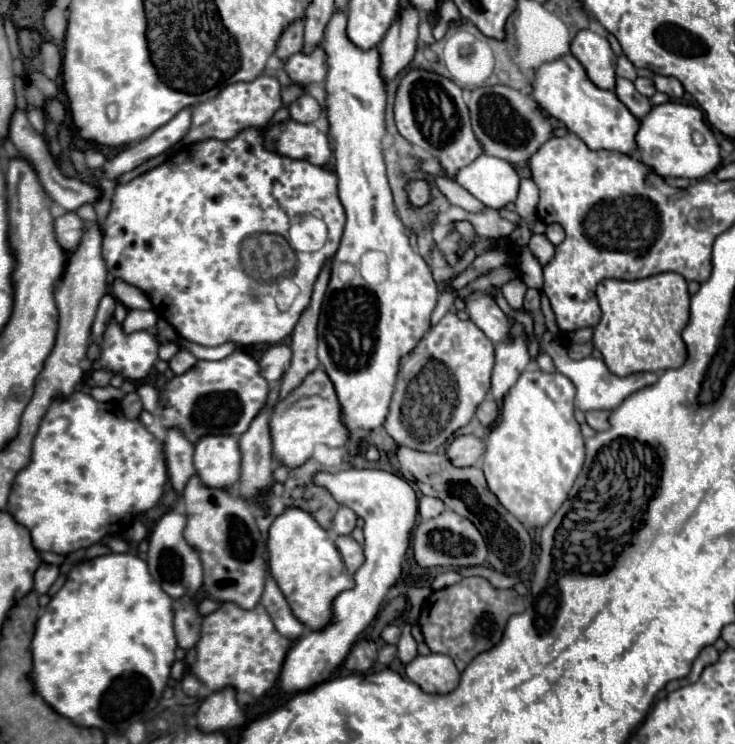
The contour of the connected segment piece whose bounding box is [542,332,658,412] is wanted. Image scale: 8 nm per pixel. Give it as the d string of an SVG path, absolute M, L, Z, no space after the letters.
M546 332L544 334L544 340L542 340L542 348L552 356L554 360L554 366L560 374L568 376L576 388L576 398L574 398L574 406L580 408L582 412L588 412L588 410L616 410L632 392L638 392L640 388L646 388L646 386L652 386L656 384L658 380L658 374L654 372L642 372L642 374L630 374L626 378L618 378L616 374L612 374L604 360L602 358L582 358L582 360L572 360L566 356L564 348L556 342L556 338Z

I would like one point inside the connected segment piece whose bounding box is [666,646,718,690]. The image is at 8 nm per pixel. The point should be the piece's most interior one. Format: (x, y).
(709, 654)

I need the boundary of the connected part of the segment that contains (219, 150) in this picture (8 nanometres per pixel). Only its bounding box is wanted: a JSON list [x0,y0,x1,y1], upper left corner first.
[102,126,346,352]

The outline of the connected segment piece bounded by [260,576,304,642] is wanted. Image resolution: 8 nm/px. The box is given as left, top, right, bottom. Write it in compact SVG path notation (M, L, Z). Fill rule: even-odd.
M268 576L266 580L266 588L264 588L264 594L262 594L262 606L266 608L266 612L270 614L276 630L286 636L288 640L298 640L302 634L304 634L304 624L292 614L286 598L282 596L280 588L276 586L276 582Z

